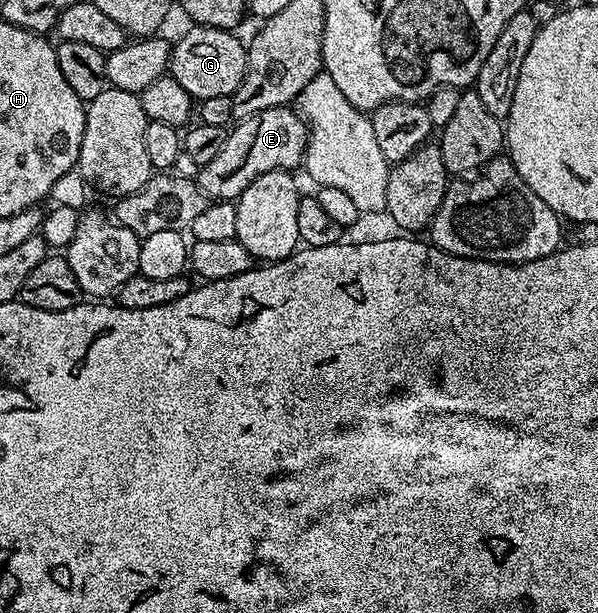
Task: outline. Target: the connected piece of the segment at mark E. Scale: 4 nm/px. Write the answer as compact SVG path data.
M290 105L274 106L271 110L262 110L251 118L244 118L239 126L228 133L225 144L213 160L198 167L194 175L199 191L208 200L230 202L241 196L251 181L265 172L274 170L294 171L303 160L307 151L307 123Z

